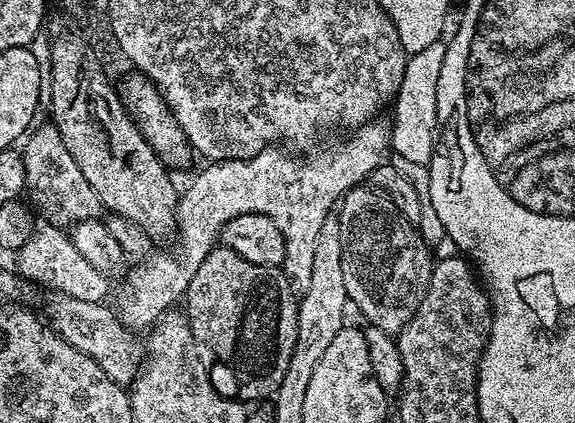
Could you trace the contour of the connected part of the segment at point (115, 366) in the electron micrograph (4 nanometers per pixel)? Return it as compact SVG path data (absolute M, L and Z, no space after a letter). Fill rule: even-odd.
M58 293L52 296L49 301L49 313L53 319L54 330L79 352L92 357L115 384L130 386L138 375L145 355L139 337L130 328L124 327L118 314L107 307L108 304L80 301Z

